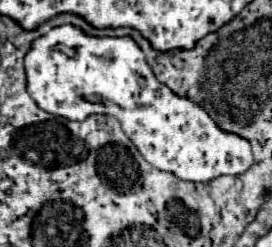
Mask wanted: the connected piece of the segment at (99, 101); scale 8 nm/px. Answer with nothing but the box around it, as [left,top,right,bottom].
[25,24,253,182]

